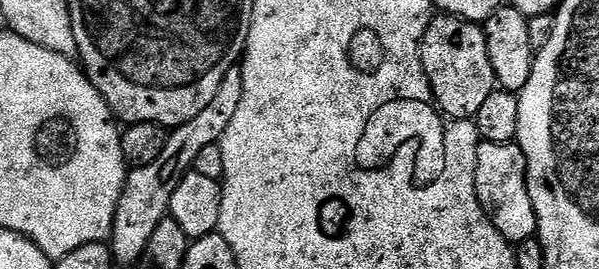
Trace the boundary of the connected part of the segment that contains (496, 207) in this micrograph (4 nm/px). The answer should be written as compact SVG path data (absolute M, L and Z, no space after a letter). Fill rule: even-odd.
M481 141L477 146L475 191L483 211L491 219L495 231L510 243L537 237L537 216L531 203L527 183L527 159L516 143Z

